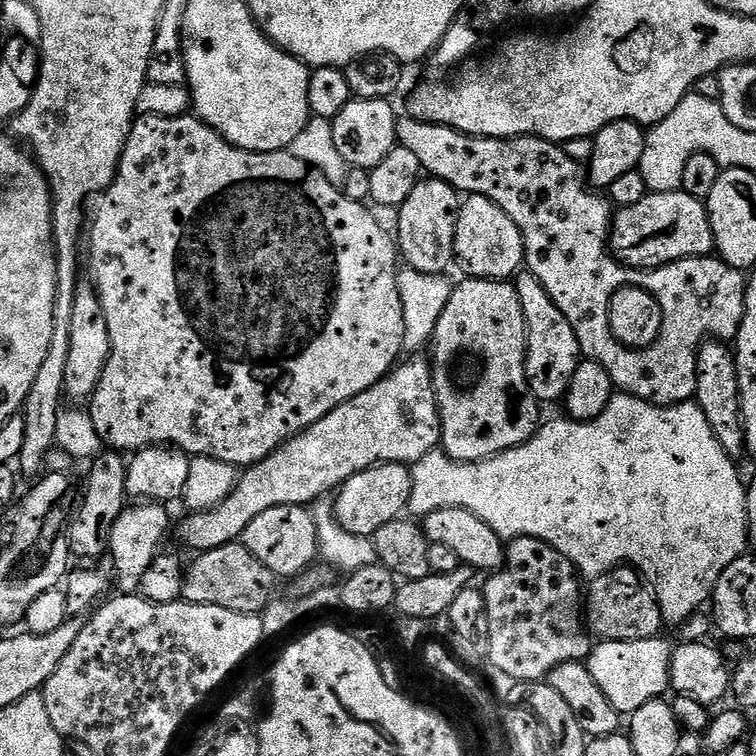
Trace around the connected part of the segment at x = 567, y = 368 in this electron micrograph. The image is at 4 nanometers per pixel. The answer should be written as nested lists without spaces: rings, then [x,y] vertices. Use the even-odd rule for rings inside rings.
[[[521,270],[514,277],[518,302],[522,302],[522,314],[526,318],[528,349],[526,350],[526,378],[528,390],[536,395],[537,401],[563,401],[568,387],[578,370],[582,353],[580,343],[574,334],[574,326],[566,322],[566,314],[554,306],[554,298],[546,294],[546,286],[538,282],[535,274]]]

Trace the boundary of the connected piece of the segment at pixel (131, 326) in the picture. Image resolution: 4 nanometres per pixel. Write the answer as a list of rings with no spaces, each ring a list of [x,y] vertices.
[[[185,114],[178,117],[140,116],[133,120],[132,129],[128,135],[128,141],[124,144],[124,153],[120,156],[120,165],[116,171],[116,177],[111,186],[104,189],[99,197],[100,205],[96,208],[96,217],[90,220],[90,235],[86,240],[86,256],[92,259],[92,276],[96,286],[96,292],[100,295],[102,310],[106,314],[106,326],[110,326],[110,358],[106,362],[106,370],[102,374],[102,382],[98,382],[96,392],[90,401],[90,413],[94,427],[98,432],[101,442],[109,449],[121,454],[135,454],[144,448],[157,446],[171,446],[179,448],[181,452],[188,453],[189,457],[209,456],[215,460],[221,460],[227,464],[236,465],[237,469],[244,470],[249,466],[262,462],[271,452],[281,448],[290,438],[294,438],[299,432],[305,432],[314,422],[326,418],[330,410],[342,406],[350,398],[370,390],[385,376],[391,373],[401,359],[400,352],[405,351],[404,331],[406,322],[402,314],[402,298],[398,294],[398,245],[393,233],[388,232],[376,221],[376,216],[371,212],[371,207],[354,202],[346,198],[339,187],[329,182],[317,168],[310,168],[306,162],[292,156],[291,151],[283,152],[251,152],[235,148],[226,138],[222,138],[209,124],[205,124],[195,114]]]

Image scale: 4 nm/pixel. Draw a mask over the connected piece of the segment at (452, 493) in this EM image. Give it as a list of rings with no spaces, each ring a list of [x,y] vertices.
[[[616,394],[606,406],[606,410],[598,414],[598,418],[593,420],[563,419],[552,420],[549,424],[548,421],[541,423],[535,434],[526,443],[478,462],[461,464],[459,460],[450,458],[442,450],[426,454],[418,463],[411,465],[412,485],[407,511],[413,517],[423,518],[434,510],[446,510],[447,508],[470,510],[474,518],[482,518],[482,522],[486,522],[486,526],[490,526],[490,530],[494,530],[494,534],[498,534],[505,542],[517,540],[523,536],[538,538],[546,542],[551,548],[558,550],[566,558],[570,558],[577,573],[584,578],[601,576],[611,568],[631,566],[640,573],[648,587],[651,588],[652,595],[660,604],[660,613],[664,615],[665,625],[682,625],[684,621],[699,613],[711,601],[714,586],[718,586],[718,578],[722,578],[722,570],[726,570],[726,566],[730,566],[734,558],[743,556],[749,551],[746,484],[743,479],[740,481],[740,472],[736,469],[737,461],[728,456],[726,450],[722,450],[722,446],[718,446],[718,438],[714,438],[714,430],[710,430],[710,422],[706,422],[706,414],[702,414],[702,410],[695,402],[671,404],[664,408],[660,404],[651,404],[633,396]]]

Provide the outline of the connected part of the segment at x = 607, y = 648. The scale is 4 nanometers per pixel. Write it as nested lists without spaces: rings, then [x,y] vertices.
[[[657,638],[655,640],[639,640],[638,642],[614,642],[602,640],[593,643],[588,653],[587,665],[590,678],[598,682],[598,690],[606,694],[610,706],[622,714],[638,711],[646,702],[659,700],[669,691],[670,662],[672,661],[673,641]]]

